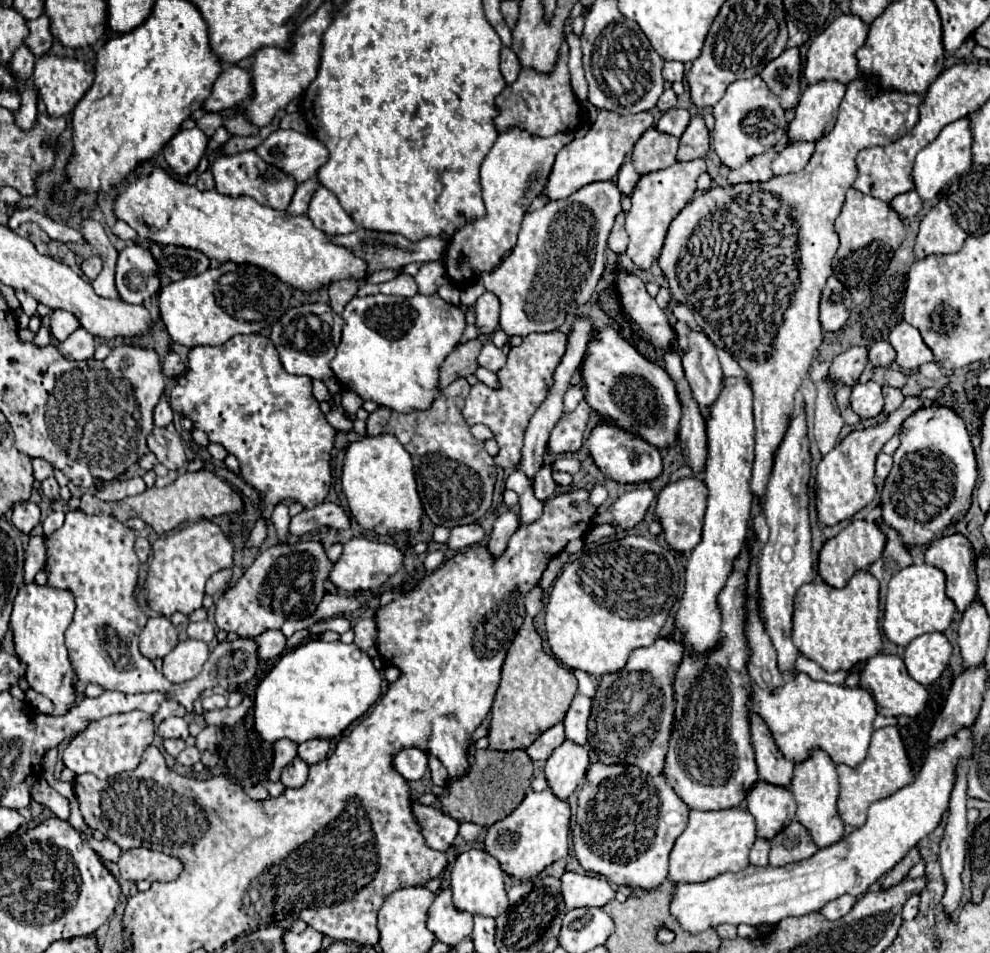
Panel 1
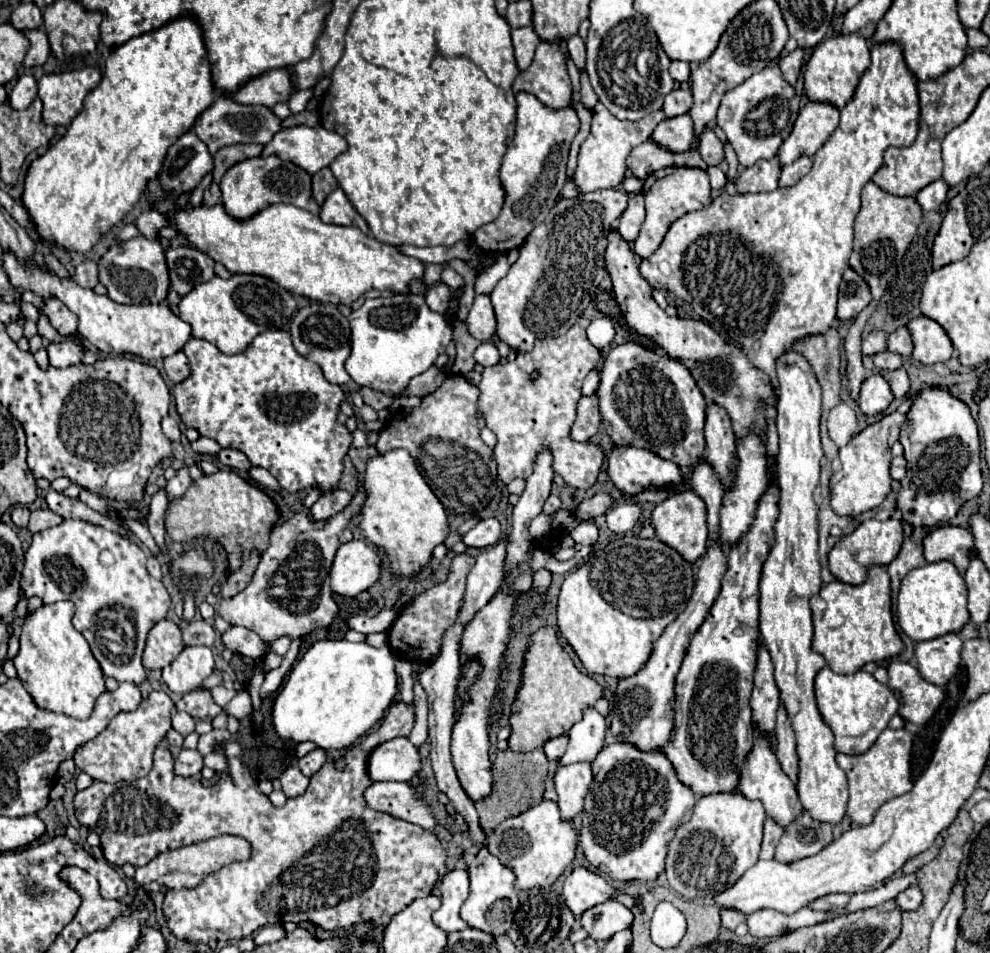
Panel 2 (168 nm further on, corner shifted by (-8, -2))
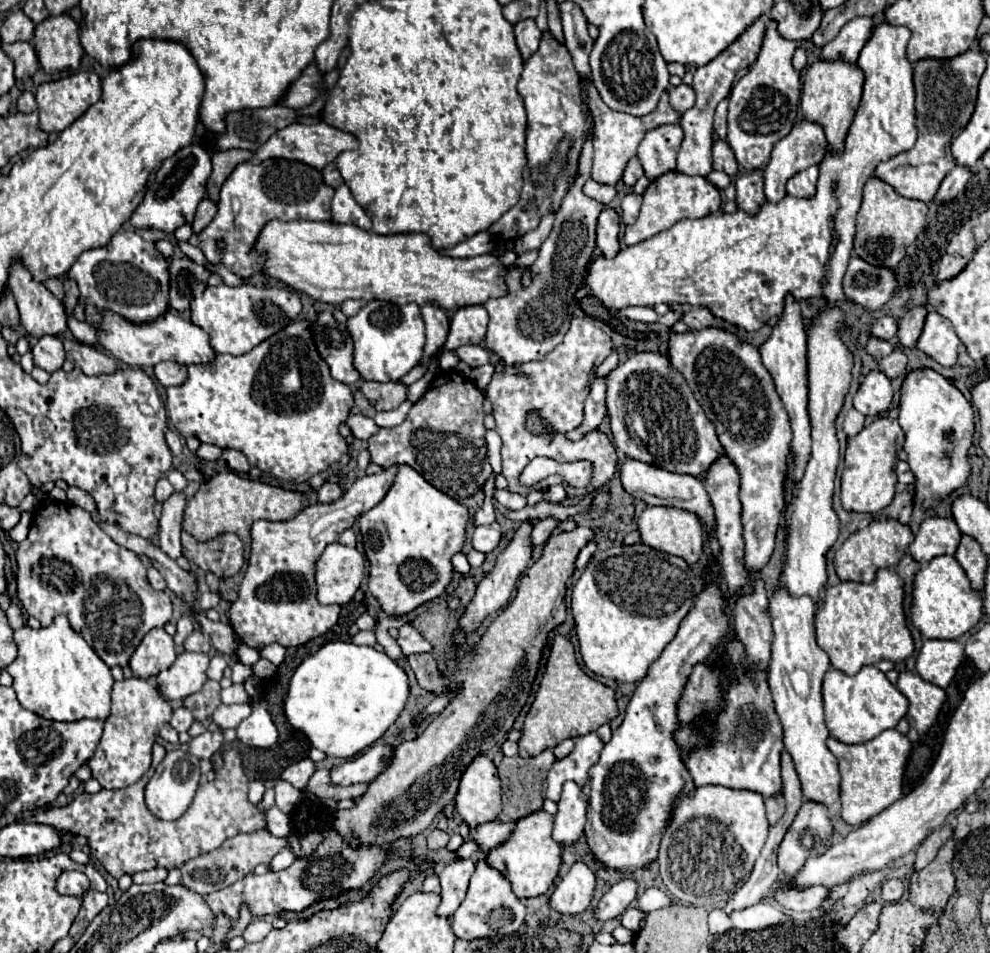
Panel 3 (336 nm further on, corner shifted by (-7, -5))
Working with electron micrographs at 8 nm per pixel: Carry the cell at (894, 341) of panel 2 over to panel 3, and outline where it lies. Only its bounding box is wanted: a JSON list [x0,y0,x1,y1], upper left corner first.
[898,307,926,347]

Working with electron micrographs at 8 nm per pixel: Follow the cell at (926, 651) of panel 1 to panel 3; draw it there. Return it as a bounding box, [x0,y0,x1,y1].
[916,641,964,689]

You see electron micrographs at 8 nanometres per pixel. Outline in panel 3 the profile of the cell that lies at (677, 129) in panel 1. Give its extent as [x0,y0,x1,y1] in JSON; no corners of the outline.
[638,123,684,181]

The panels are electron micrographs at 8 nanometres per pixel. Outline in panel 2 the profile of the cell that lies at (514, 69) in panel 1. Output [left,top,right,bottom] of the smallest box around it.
[513,26,541,70]

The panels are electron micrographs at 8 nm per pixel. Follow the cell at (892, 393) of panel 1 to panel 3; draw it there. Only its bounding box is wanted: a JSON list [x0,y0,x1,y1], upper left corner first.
[880,349,908,379]

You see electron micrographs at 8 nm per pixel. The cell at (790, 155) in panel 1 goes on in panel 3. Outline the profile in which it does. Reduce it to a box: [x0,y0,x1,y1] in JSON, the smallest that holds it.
[786,167,818,197]

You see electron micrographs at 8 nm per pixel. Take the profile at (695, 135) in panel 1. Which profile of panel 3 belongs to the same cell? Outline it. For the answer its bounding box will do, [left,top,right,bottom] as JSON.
[712,141,738,177]

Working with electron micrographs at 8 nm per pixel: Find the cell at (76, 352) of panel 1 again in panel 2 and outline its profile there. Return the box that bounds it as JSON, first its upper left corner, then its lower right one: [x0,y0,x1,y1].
[47,342,83,368]

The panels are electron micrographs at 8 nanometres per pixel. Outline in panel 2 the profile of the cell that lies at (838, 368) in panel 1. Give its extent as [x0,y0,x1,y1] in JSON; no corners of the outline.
[863,330,887,356]

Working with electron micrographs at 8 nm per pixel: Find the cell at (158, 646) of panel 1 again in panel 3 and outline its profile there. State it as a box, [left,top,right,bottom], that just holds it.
[130,627,176,679]

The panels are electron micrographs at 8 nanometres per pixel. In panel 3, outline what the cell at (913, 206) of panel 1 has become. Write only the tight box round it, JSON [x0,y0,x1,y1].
[934,165,972,203]

